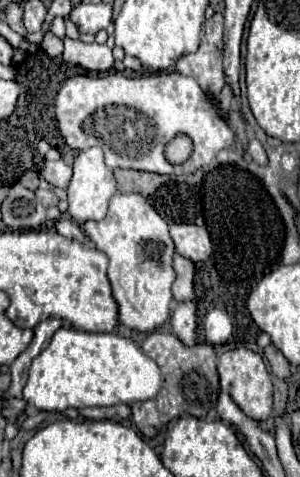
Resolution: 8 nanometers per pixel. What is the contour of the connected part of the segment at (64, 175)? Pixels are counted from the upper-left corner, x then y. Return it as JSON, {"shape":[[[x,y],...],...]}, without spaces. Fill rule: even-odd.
{"shape":[[[62,159],[58,161],[46,161],[40,175],[52,185],[52,187],[60,187],[60,189],[66,189],[68,183],[70,183],[70,177],[72,177],[72,167],[66,165]]]}

